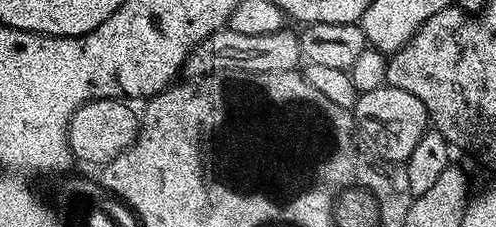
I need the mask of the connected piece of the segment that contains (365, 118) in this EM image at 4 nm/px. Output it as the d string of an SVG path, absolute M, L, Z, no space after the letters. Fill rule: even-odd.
M389 85L361 92L358 102L352 108L352 114L358 121L359 132L367 140L370 138L374 142L373 150L379 156L382 154L387 159L387 164L405 164L421 138L426 135L430 123L430 114L426 112L426 106L424 101L420 101L420 97L412 97L408 89L396 89Z

